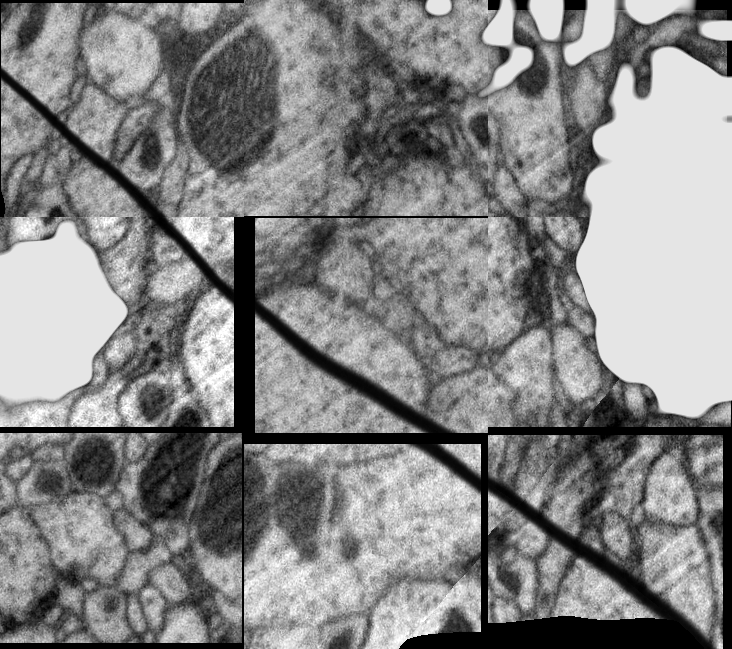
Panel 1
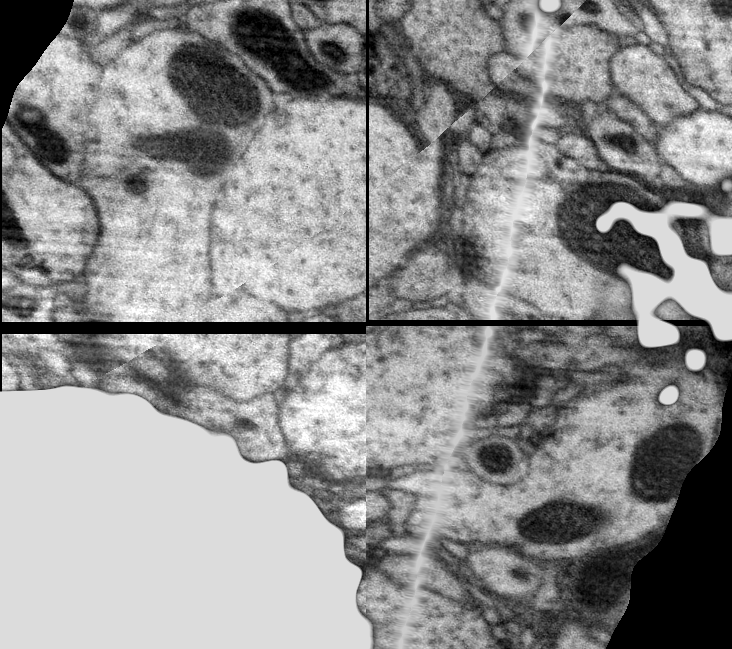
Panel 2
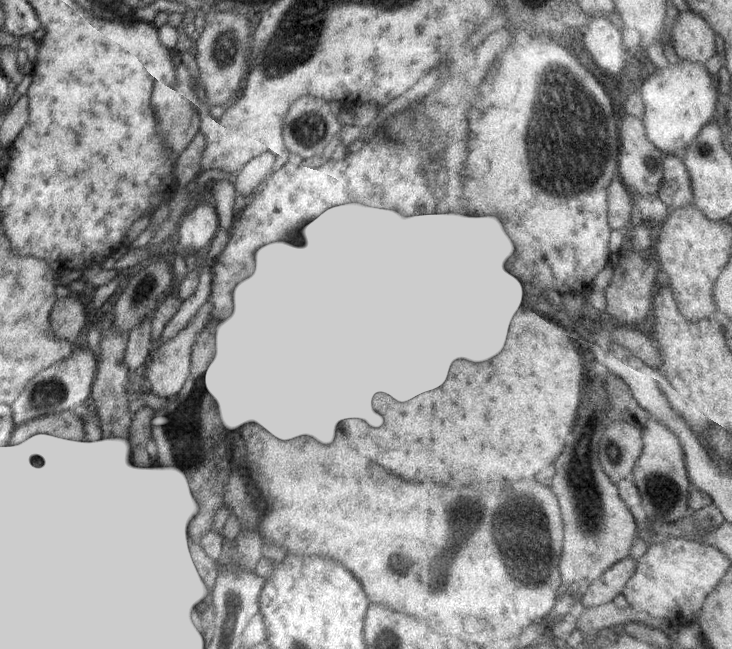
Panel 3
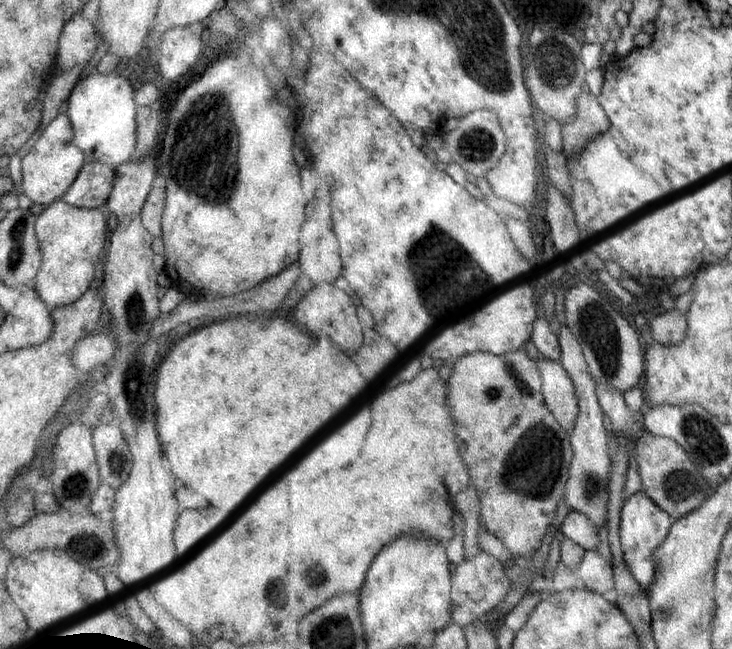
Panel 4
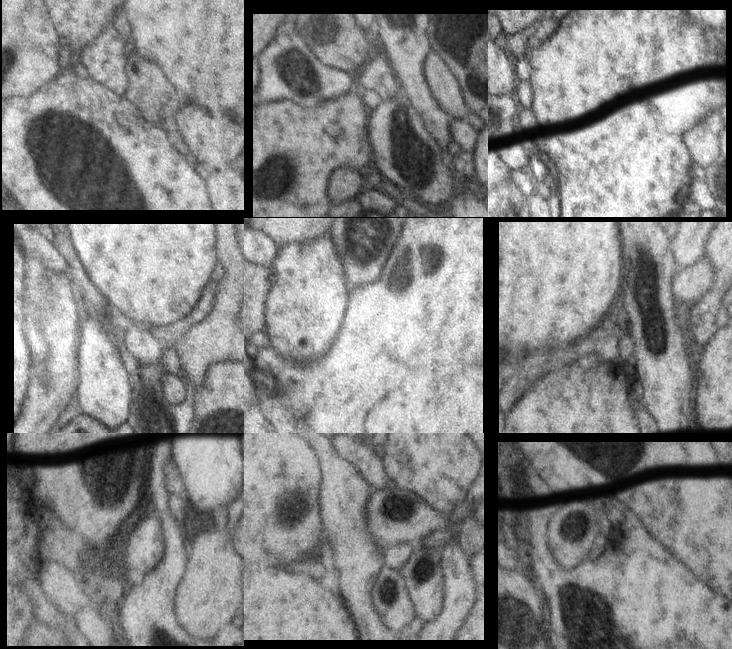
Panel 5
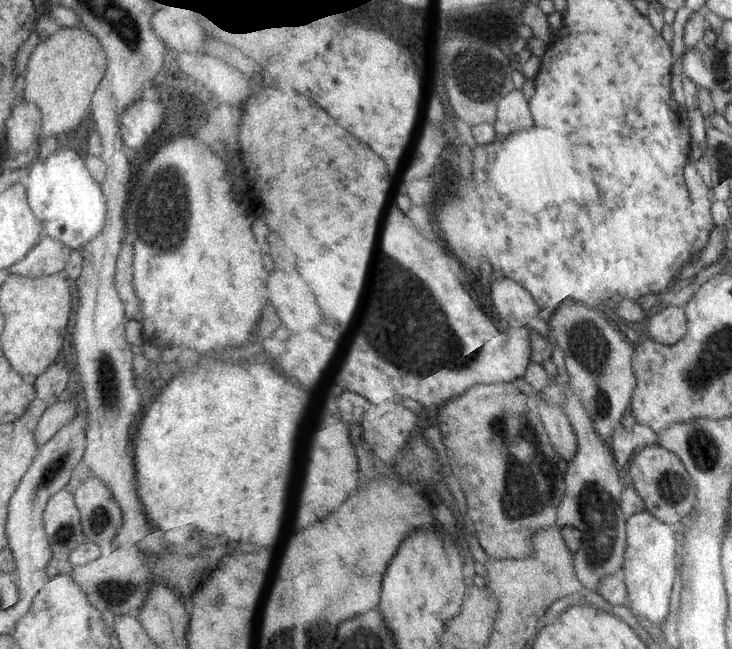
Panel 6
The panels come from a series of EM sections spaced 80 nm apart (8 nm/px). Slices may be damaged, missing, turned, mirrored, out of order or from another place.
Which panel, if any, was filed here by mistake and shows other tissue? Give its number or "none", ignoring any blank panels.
none

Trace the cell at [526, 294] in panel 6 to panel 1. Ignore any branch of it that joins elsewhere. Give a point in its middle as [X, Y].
[561, 223]

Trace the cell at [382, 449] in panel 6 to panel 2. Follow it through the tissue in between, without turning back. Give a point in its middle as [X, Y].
[306, 347]

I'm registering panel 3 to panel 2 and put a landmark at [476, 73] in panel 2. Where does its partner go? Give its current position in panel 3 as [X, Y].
[673, 325]

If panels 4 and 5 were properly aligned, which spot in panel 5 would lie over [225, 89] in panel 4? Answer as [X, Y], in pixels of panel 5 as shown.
[96, 522]

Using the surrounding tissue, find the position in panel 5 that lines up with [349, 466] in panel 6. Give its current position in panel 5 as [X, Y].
[136, 1]

